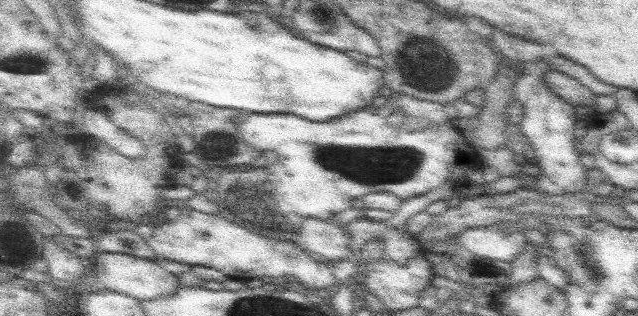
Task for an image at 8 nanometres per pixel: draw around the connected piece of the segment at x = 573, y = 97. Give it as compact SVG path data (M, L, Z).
M551 68L546 74L545 80L547 84L560 96L576 107L581 105L584 107L590 107L595 105L596 95L584 87L578 79L572 79L564 73L558 73L558 70Z

